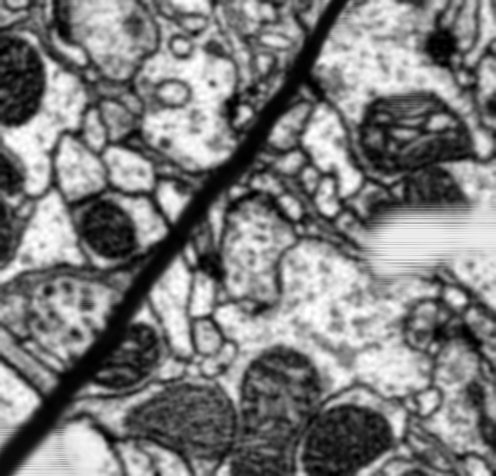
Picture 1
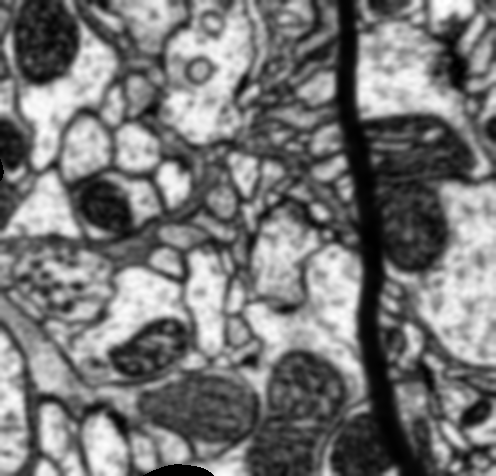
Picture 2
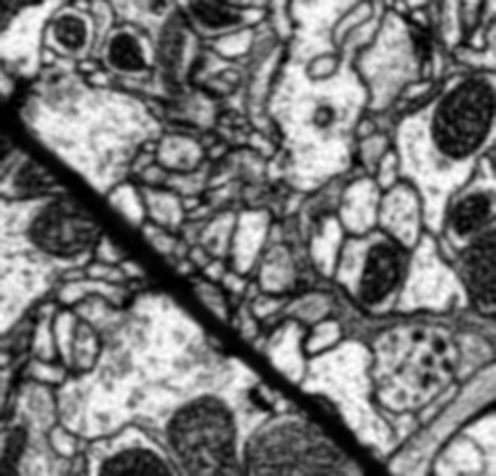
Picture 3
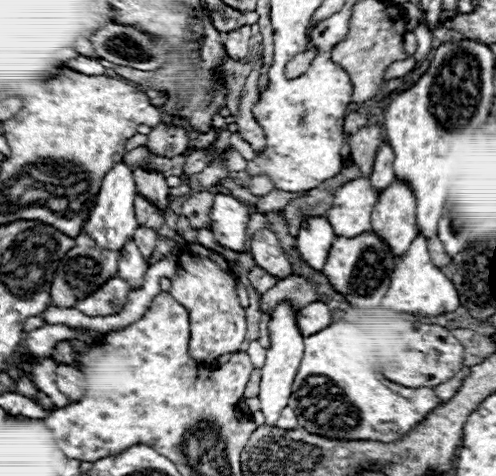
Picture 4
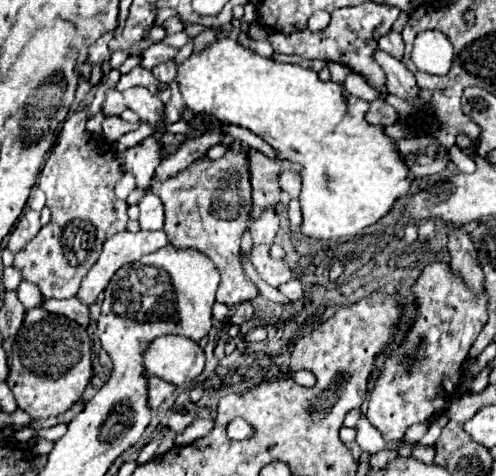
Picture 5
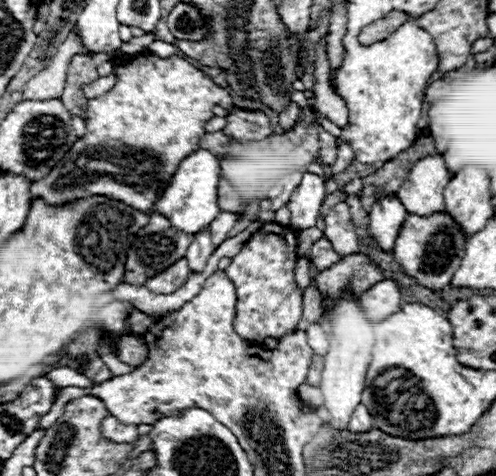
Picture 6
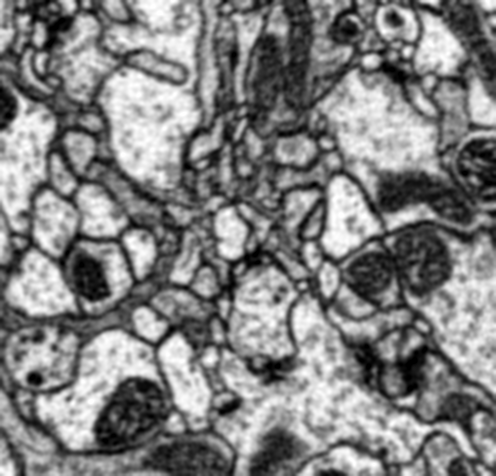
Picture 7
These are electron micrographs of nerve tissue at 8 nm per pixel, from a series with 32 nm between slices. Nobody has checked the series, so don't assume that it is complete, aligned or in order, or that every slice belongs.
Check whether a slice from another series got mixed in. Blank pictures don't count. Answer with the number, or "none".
5

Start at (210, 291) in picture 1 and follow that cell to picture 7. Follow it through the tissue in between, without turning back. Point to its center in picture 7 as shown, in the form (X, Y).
(209, 358)

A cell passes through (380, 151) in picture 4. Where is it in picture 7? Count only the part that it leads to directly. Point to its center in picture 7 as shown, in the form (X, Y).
(63, 182)

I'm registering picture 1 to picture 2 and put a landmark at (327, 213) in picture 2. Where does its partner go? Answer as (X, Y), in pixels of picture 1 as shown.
(296, 208)

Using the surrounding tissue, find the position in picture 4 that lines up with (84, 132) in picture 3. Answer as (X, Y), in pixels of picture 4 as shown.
(81, 114)

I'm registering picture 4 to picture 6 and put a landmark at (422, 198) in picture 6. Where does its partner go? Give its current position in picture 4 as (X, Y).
(350, 223)

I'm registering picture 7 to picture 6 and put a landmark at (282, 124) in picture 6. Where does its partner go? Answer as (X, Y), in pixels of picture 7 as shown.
(261, 149)

